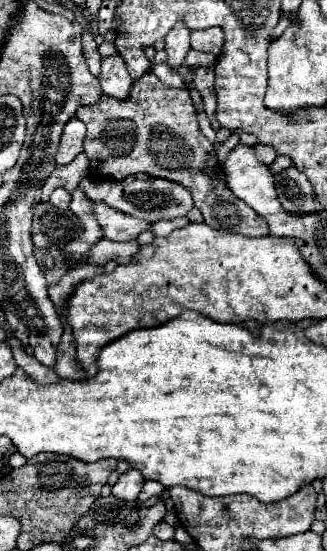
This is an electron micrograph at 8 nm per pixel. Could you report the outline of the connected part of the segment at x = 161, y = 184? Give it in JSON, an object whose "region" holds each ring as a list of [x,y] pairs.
{"region":[[[133,174],[125,180],[93,180],[93,178],[83,178],[83,182],[79,184],[85,194],[93,200],[93,202],[105,202],[109,208],[119,210],[123,214],[135,216],[135,218],[143,218],[147,222],[157,222],[157,220],[169,220],[169,218],[179,218],[185,216],[193,202],[191,202],[191,194],[169,180],[163,178],[151,178],[147,174]]]}

